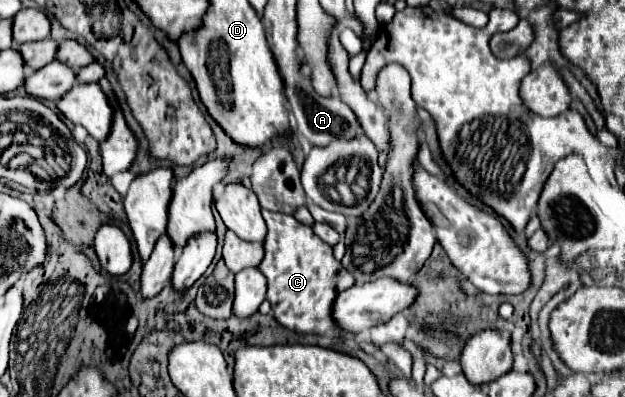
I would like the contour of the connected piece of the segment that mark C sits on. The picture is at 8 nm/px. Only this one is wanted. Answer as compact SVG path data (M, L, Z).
M263 209L263 219L267 223L267 237L265 257L259 269L269 281L267 299L275 319L297 333L333 333L337 337L347 337L331 315L331 303L335 303L339 291L353 287L353 275L333 257L333 247L323 243L311 227L299 223L295 217Z

